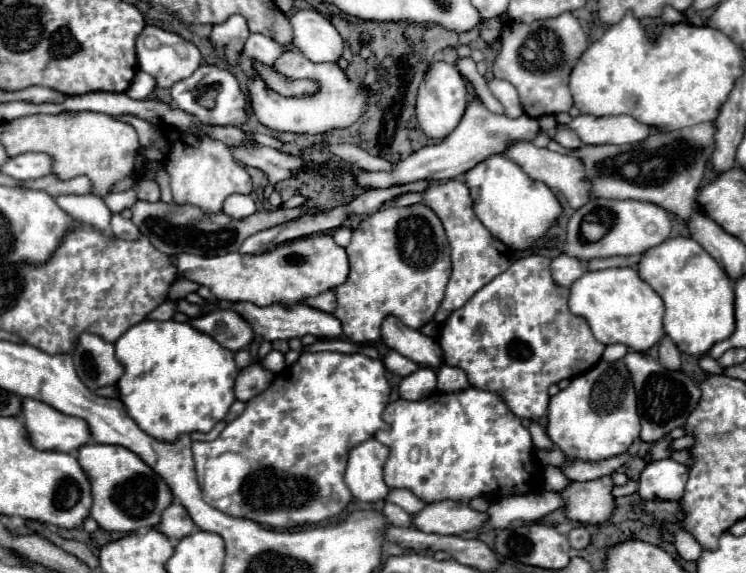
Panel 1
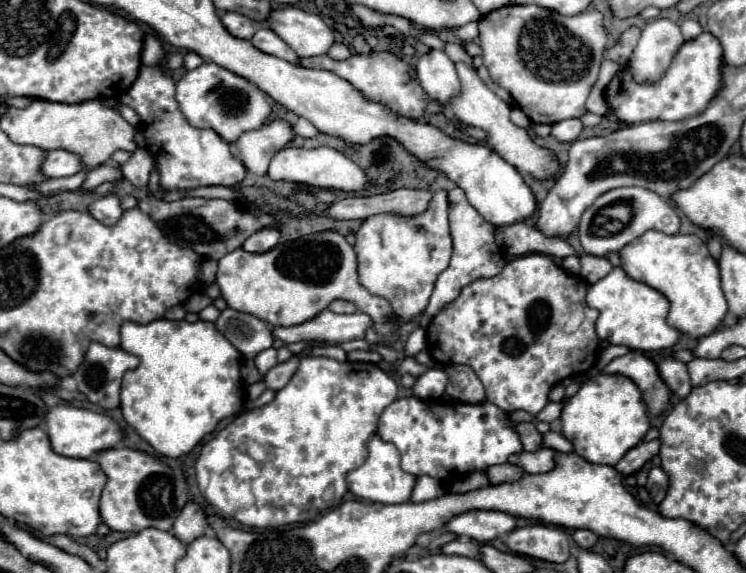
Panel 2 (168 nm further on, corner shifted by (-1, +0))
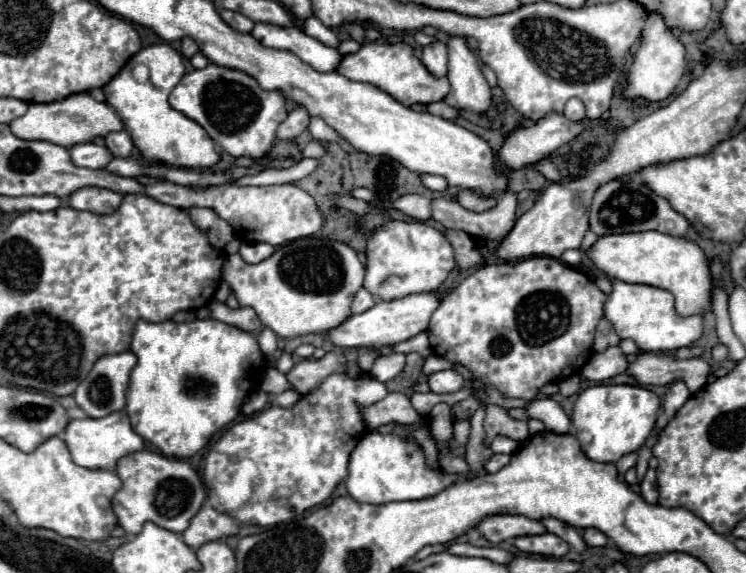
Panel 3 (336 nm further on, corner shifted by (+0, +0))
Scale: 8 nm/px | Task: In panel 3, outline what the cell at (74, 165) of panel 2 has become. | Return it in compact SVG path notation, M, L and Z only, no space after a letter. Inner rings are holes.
M93 142L77 144L77 146L69 148L69 152L71 152L73 164L83 166L83 168L93 168L93 170L105 168L115 158L107 146L97 146Z

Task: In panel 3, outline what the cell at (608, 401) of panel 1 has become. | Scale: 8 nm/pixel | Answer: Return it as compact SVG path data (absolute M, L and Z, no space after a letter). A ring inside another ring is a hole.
M613 384L613 386L589 386L585 388L573 406L571 422L577 430L577 438L585 448L585 454L595 462L617 462L621 456L639 450L651 430L655 428L657 412L661 400L655 392L629 386L629 384Z

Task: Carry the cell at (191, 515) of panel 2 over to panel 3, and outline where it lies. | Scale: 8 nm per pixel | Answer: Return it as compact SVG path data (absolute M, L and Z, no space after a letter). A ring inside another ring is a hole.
M203 506L197 516L191 520L189 528L183 532L183 540L191 548L201 548L207 542L235 536L239 532L237 520L229 518L229 514L219 512L211 506Z

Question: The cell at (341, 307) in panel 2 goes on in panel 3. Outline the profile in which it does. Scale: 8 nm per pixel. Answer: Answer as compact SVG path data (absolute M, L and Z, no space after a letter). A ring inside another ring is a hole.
M361 288L361 290L355 294L355 300L353 300L351 312L353 312L353 314L361 314L361 312L369 310L373 304L375 304L375 298L373 298L373 294L369 294L369 290Z

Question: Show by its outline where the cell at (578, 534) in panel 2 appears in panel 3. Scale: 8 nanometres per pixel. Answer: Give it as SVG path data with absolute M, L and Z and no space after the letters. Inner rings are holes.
M587 528L585 534L583 534L583 540L589 546L605 546L607 544L607 536L601 530L597 530L597 528Z

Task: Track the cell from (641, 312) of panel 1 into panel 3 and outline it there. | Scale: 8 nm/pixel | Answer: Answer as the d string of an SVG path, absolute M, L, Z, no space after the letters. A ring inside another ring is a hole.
M613 280L613 292L605 302L605 316L613 324L619 338L635 340L643 352L673 352L695 344L703 336L703 316L677 314L673 294L655 286Z

